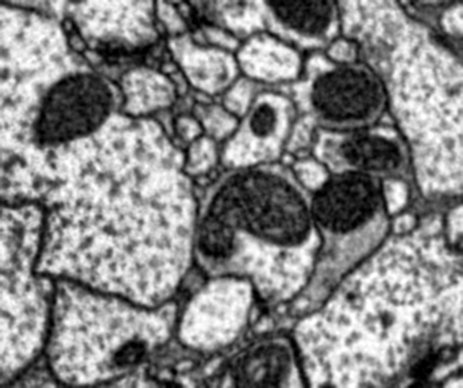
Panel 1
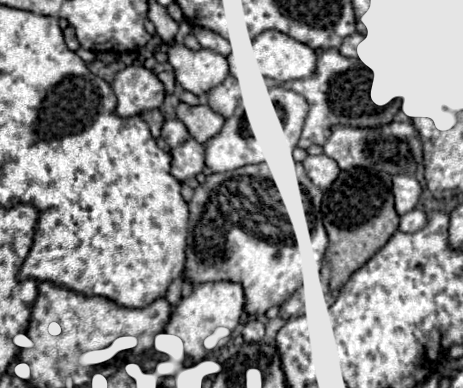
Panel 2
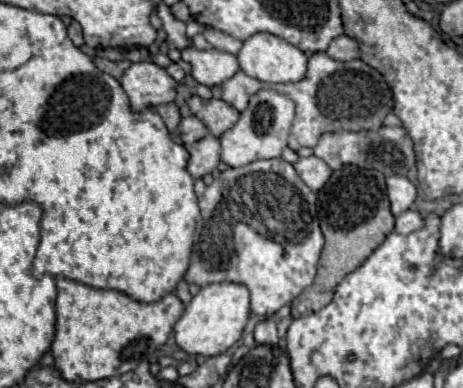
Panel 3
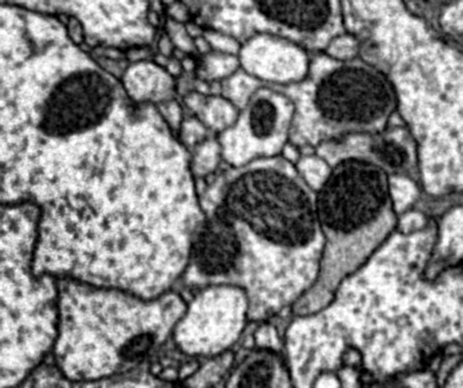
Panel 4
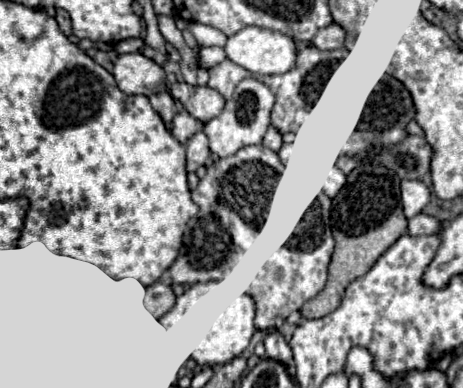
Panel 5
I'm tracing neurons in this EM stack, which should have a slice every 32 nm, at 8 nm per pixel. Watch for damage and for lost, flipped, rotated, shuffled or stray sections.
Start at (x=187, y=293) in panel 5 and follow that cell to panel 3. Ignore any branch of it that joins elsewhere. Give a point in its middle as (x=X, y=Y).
(x=213, y=321)

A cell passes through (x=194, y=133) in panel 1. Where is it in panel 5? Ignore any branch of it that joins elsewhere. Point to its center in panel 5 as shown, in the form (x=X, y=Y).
(x=184, y=126)

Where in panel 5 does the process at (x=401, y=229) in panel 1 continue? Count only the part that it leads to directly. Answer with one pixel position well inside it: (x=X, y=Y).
(x=421, y=225)

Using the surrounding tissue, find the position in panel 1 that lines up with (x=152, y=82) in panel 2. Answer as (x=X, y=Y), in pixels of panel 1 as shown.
(x=163, y=79)

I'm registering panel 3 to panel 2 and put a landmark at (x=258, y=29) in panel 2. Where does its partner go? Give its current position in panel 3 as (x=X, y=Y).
(x=250, y=31)

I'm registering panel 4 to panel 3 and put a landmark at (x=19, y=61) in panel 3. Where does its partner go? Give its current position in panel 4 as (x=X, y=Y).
(x=19, y=61)

